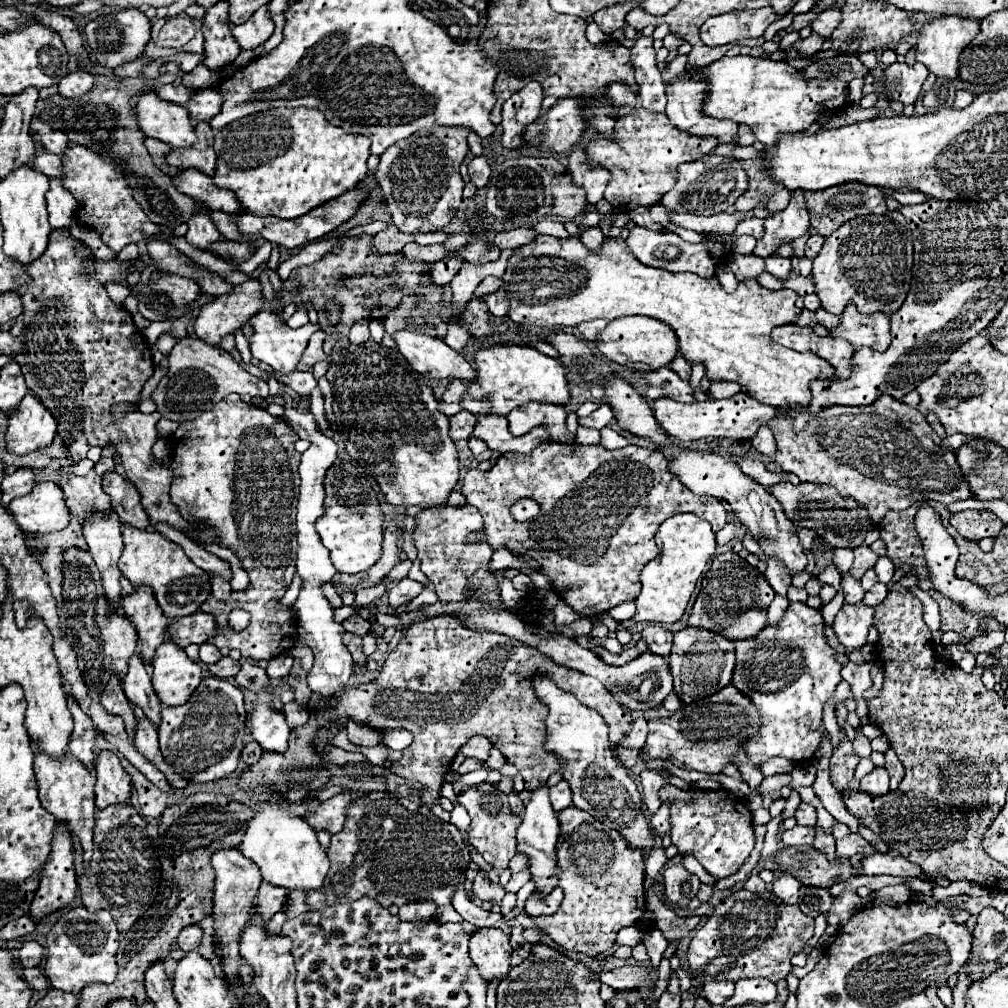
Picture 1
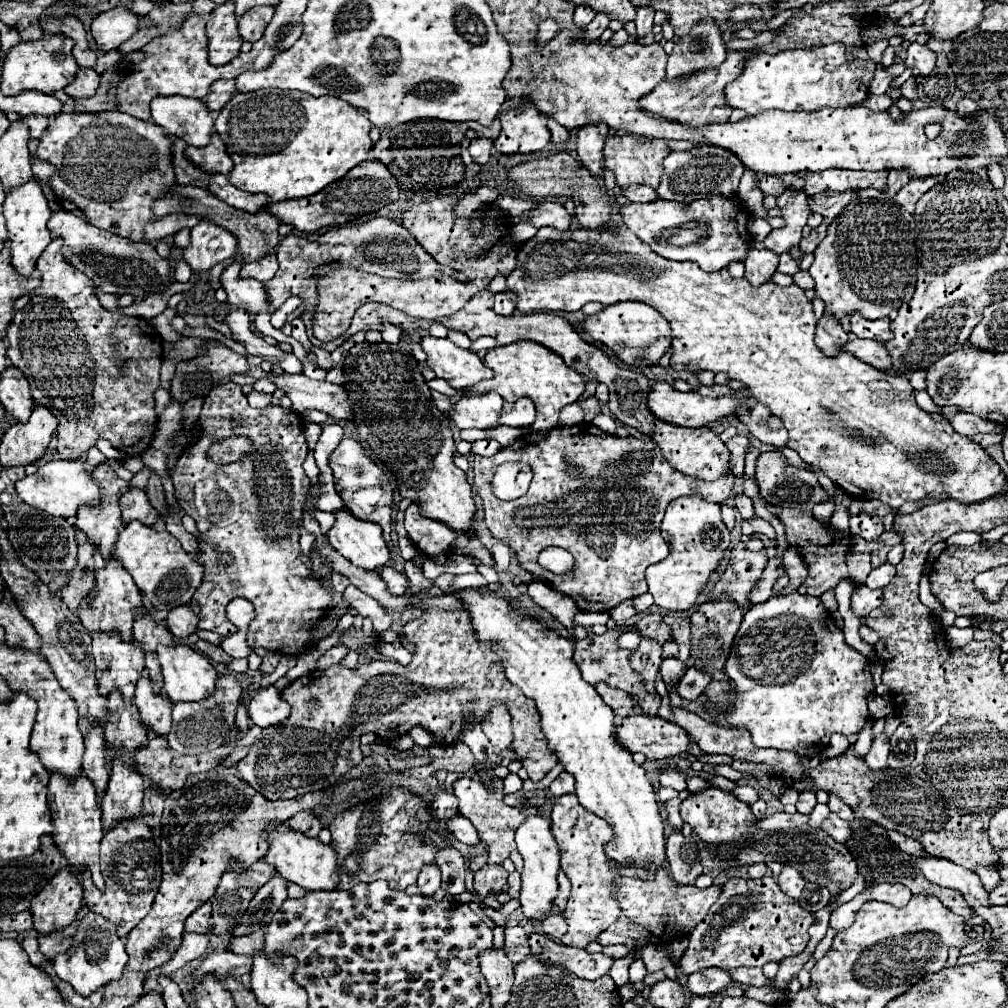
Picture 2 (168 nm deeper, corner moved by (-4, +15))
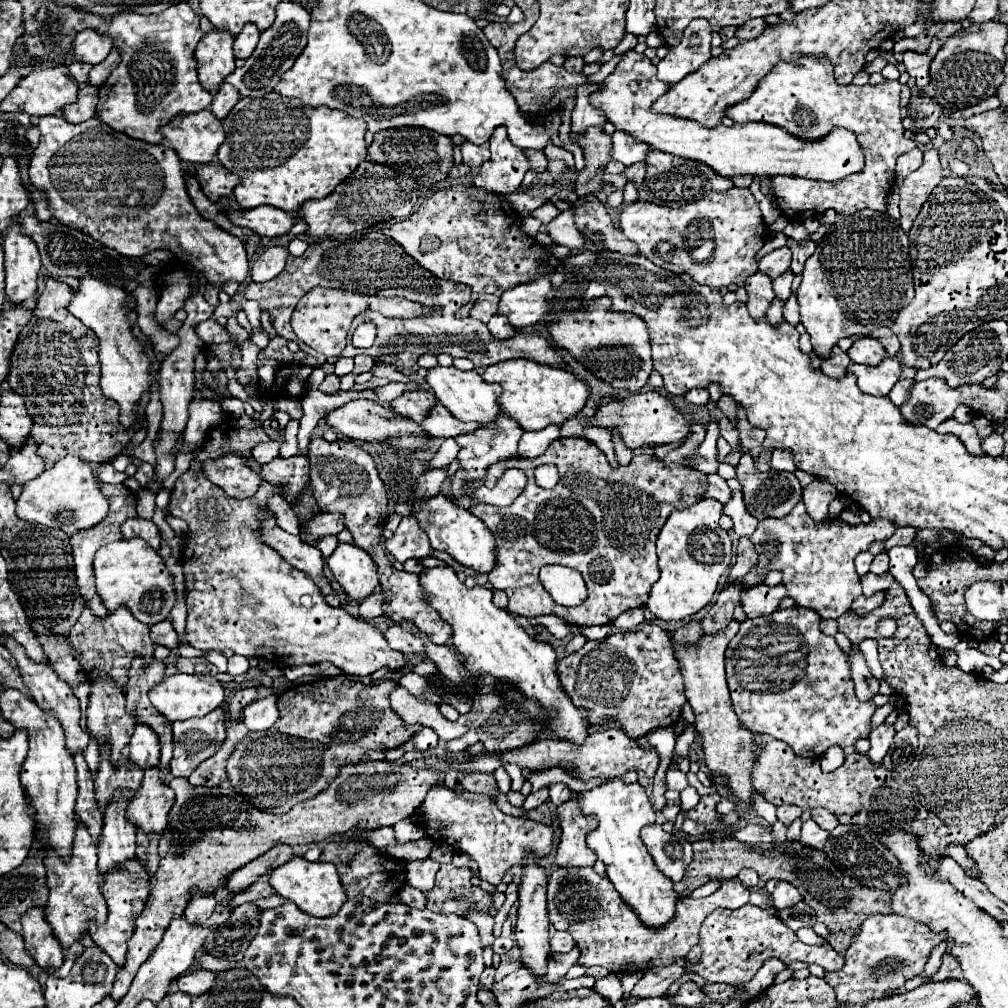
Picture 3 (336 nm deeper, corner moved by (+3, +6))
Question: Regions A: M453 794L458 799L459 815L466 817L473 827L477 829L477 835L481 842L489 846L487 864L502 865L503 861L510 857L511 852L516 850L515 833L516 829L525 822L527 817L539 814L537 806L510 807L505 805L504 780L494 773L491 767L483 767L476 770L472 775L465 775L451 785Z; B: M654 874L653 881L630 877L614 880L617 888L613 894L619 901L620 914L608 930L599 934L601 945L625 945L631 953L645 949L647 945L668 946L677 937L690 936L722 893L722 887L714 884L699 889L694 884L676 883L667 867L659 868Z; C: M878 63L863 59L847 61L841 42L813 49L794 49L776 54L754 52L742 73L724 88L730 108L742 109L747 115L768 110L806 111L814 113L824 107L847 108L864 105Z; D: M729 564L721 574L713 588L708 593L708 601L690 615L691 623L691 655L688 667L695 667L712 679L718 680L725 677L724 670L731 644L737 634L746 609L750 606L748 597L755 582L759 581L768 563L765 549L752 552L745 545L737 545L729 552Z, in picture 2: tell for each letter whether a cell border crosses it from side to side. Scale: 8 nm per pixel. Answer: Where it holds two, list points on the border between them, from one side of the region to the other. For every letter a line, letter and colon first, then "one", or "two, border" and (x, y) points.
A: one
B: one
C: one
D: two, border (708, 600), (723, 594), (729, 596), (740, 607), (745, 609)

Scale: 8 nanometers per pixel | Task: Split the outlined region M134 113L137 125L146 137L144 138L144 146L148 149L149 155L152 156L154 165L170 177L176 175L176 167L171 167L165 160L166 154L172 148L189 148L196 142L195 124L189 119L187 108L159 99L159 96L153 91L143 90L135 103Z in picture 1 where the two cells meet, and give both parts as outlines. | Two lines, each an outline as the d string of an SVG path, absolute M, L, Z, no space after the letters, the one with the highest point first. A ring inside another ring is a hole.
M143 90L134 107L137 125L145 137L162 140L172 148L189 148L196 142L195 124L189 119L187 108L167 100L159 99L153 91Z
M146 137L144 138L144 146L148 149L149 155L152 156L154 165L158 166L163 173L170 177L176 175L176 167L171 167L165 160L166 154L172 150L172 147L169 146L169 144L164 143L162 140Z

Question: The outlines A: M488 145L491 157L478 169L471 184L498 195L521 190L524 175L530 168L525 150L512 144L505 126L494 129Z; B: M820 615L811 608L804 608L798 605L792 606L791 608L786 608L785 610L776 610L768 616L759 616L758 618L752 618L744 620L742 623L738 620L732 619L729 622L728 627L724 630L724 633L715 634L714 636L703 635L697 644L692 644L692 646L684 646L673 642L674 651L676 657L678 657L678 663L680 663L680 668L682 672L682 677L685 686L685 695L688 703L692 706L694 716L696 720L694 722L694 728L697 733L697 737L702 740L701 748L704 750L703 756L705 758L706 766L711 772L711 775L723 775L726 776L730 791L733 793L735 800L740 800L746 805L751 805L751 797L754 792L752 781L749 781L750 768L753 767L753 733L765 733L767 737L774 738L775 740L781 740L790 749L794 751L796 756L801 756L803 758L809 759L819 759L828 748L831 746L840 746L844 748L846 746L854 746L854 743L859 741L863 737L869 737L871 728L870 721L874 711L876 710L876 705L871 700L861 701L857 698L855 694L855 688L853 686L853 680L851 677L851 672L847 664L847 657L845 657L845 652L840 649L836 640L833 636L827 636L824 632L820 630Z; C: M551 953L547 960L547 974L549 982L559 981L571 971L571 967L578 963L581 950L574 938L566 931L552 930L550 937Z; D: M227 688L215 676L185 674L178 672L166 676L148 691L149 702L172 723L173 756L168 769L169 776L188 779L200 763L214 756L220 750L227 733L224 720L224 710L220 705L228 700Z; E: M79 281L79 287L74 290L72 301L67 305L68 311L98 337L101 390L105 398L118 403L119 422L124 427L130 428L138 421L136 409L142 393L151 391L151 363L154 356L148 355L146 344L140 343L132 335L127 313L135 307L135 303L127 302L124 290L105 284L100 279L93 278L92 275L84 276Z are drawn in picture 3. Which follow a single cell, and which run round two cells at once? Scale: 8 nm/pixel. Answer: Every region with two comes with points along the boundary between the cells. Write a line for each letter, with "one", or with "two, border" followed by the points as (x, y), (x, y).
A: one
B: two, border (741, 623), (725, 649), (724, 676), (733, 711), (739, 723), (752, 733)
C: two, border (576, 945), (566, 952), (551, 953)
D: two, border (219, 707), (215, 707), (204, 715), (179, 719), (172, 723)
E: one

